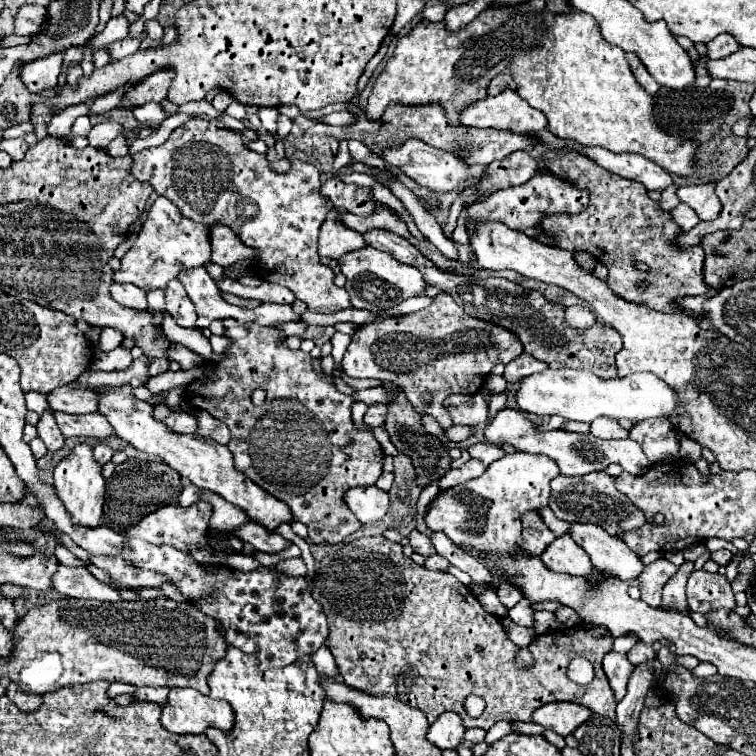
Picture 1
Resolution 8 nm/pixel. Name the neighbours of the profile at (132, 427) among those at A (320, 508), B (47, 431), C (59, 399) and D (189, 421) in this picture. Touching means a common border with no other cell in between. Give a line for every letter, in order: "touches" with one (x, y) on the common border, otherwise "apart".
A: touches (259, 485)
B: apart
C: touches (98, 401)
D: touches (175, 432)

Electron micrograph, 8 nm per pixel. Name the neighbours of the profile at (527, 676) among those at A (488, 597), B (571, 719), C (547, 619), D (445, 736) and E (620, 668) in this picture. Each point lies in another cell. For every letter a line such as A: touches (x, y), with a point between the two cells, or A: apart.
A: touches (485, 609)
B: touches (562, 701)
C: touches (548, 633)
D: touches (453, 713)
E: touches (605, 672)

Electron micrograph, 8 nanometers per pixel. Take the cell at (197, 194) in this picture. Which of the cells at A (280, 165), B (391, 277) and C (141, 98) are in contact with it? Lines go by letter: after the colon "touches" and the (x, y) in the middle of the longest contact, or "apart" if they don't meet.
A: touches (278, 171)
B: touches (348, 294)
C: apart

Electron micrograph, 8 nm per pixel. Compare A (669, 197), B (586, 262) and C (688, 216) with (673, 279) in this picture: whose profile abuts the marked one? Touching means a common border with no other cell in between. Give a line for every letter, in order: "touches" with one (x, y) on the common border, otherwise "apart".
A: touches (661, 208)
B: touches (588, 252)
C: touches (676, 221)

